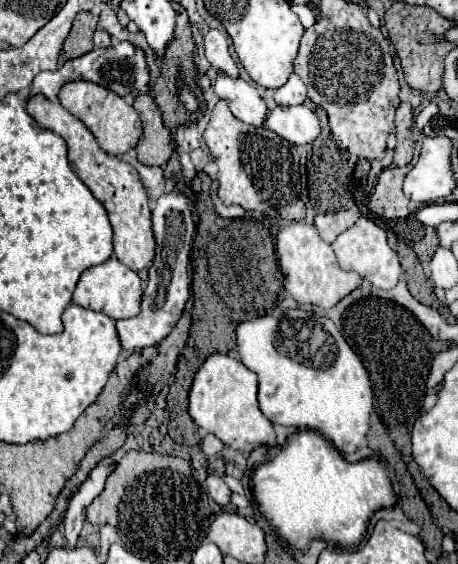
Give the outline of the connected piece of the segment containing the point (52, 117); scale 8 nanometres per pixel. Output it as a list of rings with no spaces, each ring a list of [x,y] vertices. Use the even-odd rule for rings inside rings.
[[[36,94],[28,98],[26,110],[42,128],[62,136],[64,142],[68,144],[68,162],[72,170],[78,174],[78,178],[90,188],[90,192],[102,202],[102,206],[108,212],[110,224],[114,228],[112,242],[114,242],[116,258],[128,268],[132,268],[134,272],[138,272],[140,268],[148,268],[154,258],[156,242],[152,234],[148,196],[140,184],[138,172],[130,164],[100,150],[92,132],[76,116],[72,116],[66,108],[62,108],[58,100],[48,100],[42,94]]]

